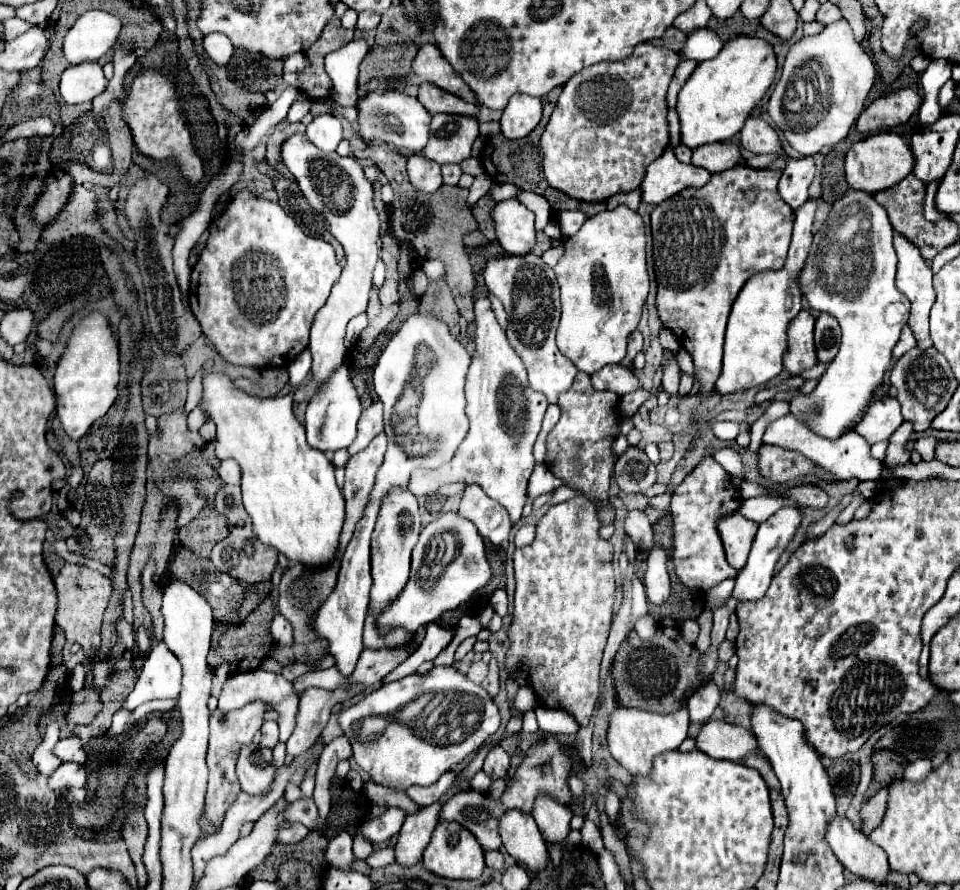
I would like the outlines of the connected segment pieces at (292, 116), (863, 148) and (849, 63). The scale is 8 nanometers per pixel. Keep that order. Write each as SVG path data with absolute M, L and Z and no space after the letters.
M295 100L291 105L291 109L288 112L286 120L289 123L295 123L302 120L310 111L311 101L299 101Z
M876 133L850 147L846 155L846 181L852 189L878 193L900 183L914 169L914 155L906 141L896 133Z
M836 21L814 37L804 37L790 47L780 81L776 83L768 113L786 141L802 155L816 155L824 147L842 141L858 115L874 83L876 67L866 51L854 41L848 23Z

